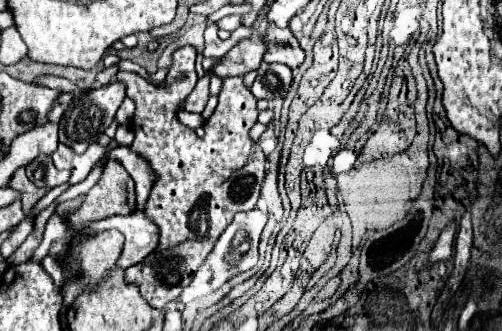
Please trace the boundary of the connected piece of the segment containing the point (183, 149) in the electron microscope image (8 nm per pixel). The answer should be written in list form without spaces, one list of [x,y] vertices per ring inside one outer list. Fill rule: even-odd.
[[[184,46],[174,52],[174,64],[170,66],[170,72],[166,76],[166,86],[156,88],[152,84],[146,84],[146,80],[133,72],[119,71],[116,75],[118,80],[126,83],[126,95],[134,100],[136,112],[132,118],[132,130],[134,130],[134,144],[132,150],[146,156],[152,170],[156,172],[158,180],[150,192],[148,204],[146,204],[146,216],[152,218],[160,226],[160,244],[158,248],[140,264],[126,269],[125,277],[129,283],[136,284],[140,288],[142,298],[152,308],[162,310],[168,302],[176,300],[180,292],[192,282],[198,266],[206,260],[206,256],[212,252],[218,236],[226,230],[226,226],[234,220],[236,212],[252,210],[258,202],[260,186],[264,180],[264,166],[266,156],[258,142],[250,138],[250,128],[258,120],[258,108],[256,98],[250,92],[250,88],[244,84],[244,76],[234,76],[222,80],[222,88],[218,94],[218,106],[214,114],[204,122],[204,138],[198,138],[196,132],[182,126],[178,122],[178,110],[184,98],[192,92],[192,88],[198,82],[196,76],[196,50],[192,46]],[[180,74],[186,74],[184,80],[176,80]]]

